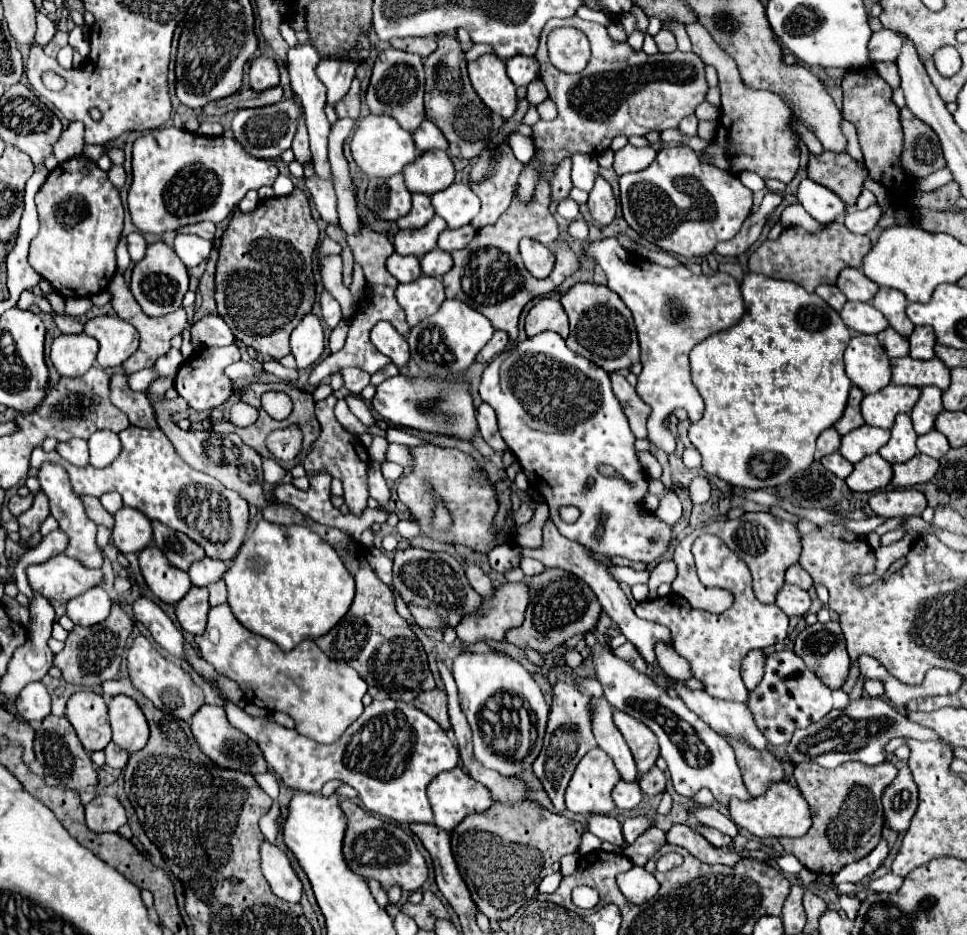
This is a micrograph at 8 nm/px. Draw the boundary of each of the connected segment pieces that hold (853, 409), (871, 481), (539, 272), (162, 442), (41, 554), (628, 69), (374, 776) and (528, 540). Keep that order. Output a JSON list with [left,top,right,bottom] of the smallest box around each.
[[835,387,865,435],[845,453,893,493],[519,239,555,279],[31,427,247,561],[13,529,67,599],[517,15,707,203],[225,699,459,825],[515,503,549,547]]

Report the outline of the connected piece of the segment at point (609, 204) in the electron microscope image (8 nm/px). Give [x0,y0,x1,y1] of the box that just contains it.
[587,175,615,225]

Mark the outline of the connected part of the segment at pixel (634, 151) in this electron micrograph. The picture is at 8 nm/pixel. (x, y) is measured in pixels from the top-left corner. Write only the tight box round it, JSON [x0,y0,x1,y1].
[613,145,657,175]

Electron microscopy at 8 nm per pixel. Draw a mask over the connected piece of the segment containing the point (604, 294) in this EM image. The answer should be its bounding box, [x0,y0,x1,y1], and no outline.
[561,283,639,373]

